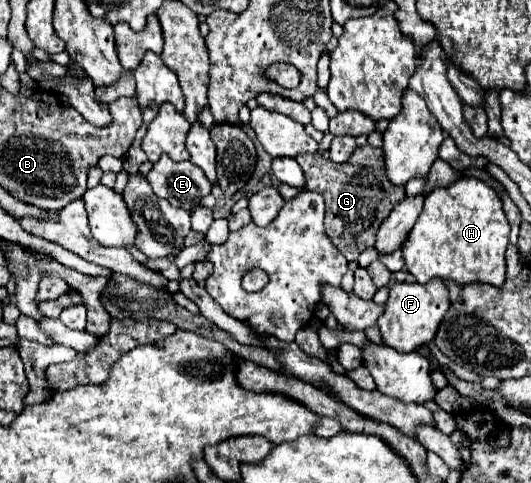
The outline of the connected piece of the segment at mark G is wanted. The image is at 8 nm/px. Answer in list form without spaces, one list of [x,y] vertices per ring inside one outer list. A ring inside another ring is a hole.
[[[358,148],[354,156],[344,164],[324,160],[320,152],[296,156],[300,168],[306,174],[306,190],[314,190],[322,194],[326,200],[324,226],[326,226],[328,238],[350,262],[358,260],[362,250],[374,246],[376,232],[382,220],[386,220],[392,208],[404,198],[404,188],[392,184],[388,176],[384,176],[382,158],[384,158],[382,148],[372,148],[372,156],[368,148]]]

